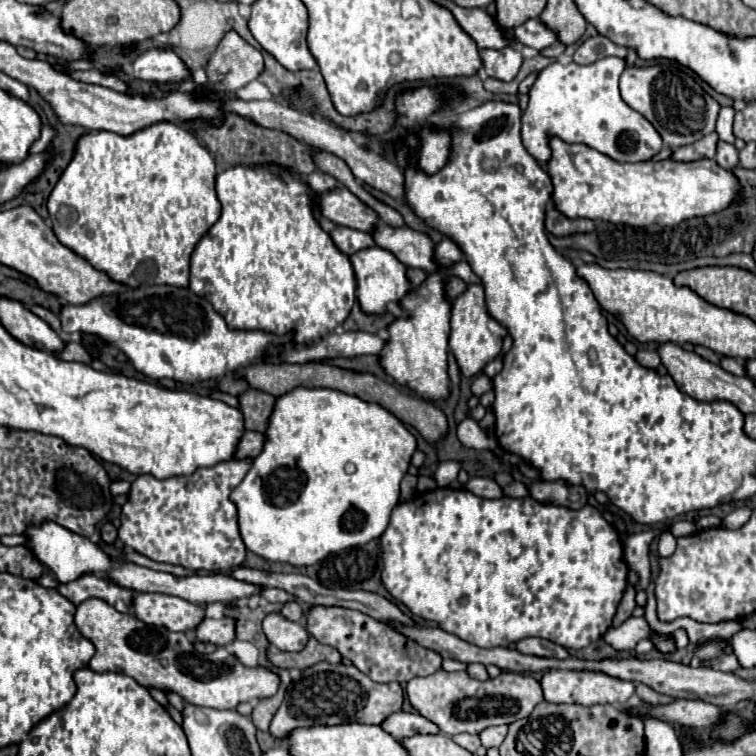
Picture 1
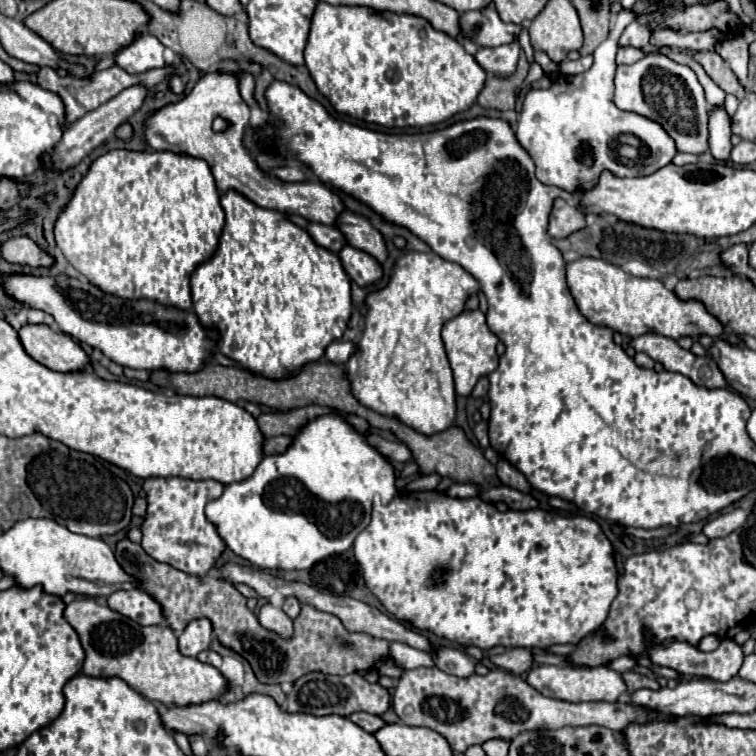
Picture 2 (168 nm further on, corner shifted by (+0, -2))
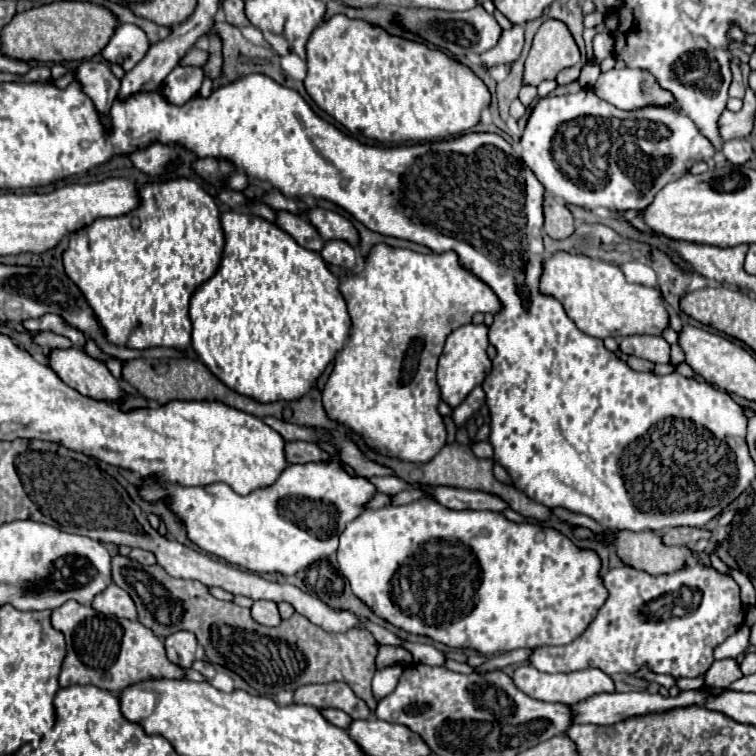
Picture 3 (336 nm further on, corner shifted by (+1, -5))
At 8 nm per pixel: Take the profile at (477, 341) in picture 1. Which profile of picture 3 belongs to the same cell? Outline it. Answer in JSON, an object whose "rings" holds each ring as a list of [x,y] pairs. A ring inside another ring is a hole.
{"rings":[[[465,324],[457,330],[453,330],[449,336],[447,336],[447,342],[445,342],[445,348],[443,348],[443,354],[439,358],[439,370],[437,370],[437,384],[441,388],[441,398],[451,406],[459,406],[465,396],[475,388],[479,386],[485,376],[489,374],[491,370],[491,360],[487,356],[487,346],[489,346],[489,340],[487,340],[487,326],[475,326],[475,324]]]}

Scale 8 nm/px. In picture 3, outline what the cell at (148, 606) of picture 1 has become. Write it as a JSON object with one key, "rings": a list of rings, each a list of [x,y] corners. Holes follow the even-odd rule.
{"rings":[[[115,584],[105,588],[105,592],[99,592],[93,598],[91,606],[105,616],[119,616],[119,618],[129,618],[129,620],[137,618],[137,610],[133,606],[131,596],[125,590],[117,588]]]}

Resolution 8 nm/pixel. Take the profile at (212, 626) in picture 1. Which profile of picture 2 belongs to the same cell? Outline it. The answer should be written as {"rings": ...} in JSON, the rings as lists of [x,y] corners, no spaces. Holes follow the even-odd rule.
{"rings":[[[196,619],[196,621],[188,623],[188,627],[184,629],[184,633],[178,637],[180,651],[184,655],[196,657],[200,651],[204,651],[204,649],[210,647],[212,633],[214,633],[214,629],[212,629],[210,621],[206,621],[206,619]]]}

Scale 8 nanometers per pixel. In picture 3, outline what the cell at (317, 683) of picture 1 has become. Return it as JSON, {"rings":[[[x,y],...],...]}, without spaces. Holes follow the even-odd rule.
{"rings":[[[345,682],[307,684],[295,690],[295,704],[309,704],[315,708],[339,708],[351,718],[369,718],[367,704],[355,696]]]}

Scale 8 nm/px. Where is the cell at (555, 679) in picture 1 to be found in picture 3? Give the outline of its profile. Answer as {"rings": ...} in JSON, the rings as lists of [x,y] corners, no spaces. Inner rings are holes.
{"rings":[[[523,664],[523,666],[515,668],[511,680],[521,692],[525,692],[527,696],[533,696],[535,700],[543,700],[543,702],[577,704],[577,702],[581,702],[593,694],[615,692],[611,678],[597,668],[585,668],[585,670],[577,670],[577,672],[567,672],[567,674],[545,674],[545,672],[539,672],[537,668],[533,668],[531,664]]]}

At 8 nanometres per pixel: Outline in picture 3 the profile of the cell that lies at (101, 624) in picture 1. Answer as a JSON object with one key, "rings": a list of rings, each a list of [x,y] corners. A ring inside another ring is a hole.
{"rings":[[[71,600],[53,610],[51,624],[63,632],[67,648],[59,674],[61,688],[73,684],[91,684],[117,694],[125,686],[145,678],[183,678],[183,670],[167,660],[161,638],[157,638],[139,620],[103,616],[91,606]]]}

